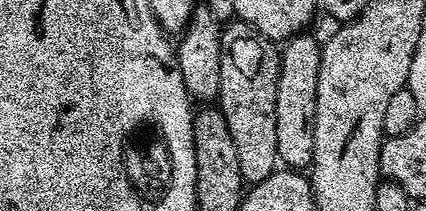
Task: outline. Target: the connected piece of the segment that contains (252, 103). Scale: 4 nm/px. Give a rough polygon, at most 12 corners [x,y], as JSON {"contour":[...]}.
{"contour":[[248,22],[222,27],[217,105],[243,181],[277,156],[281,50]]}

